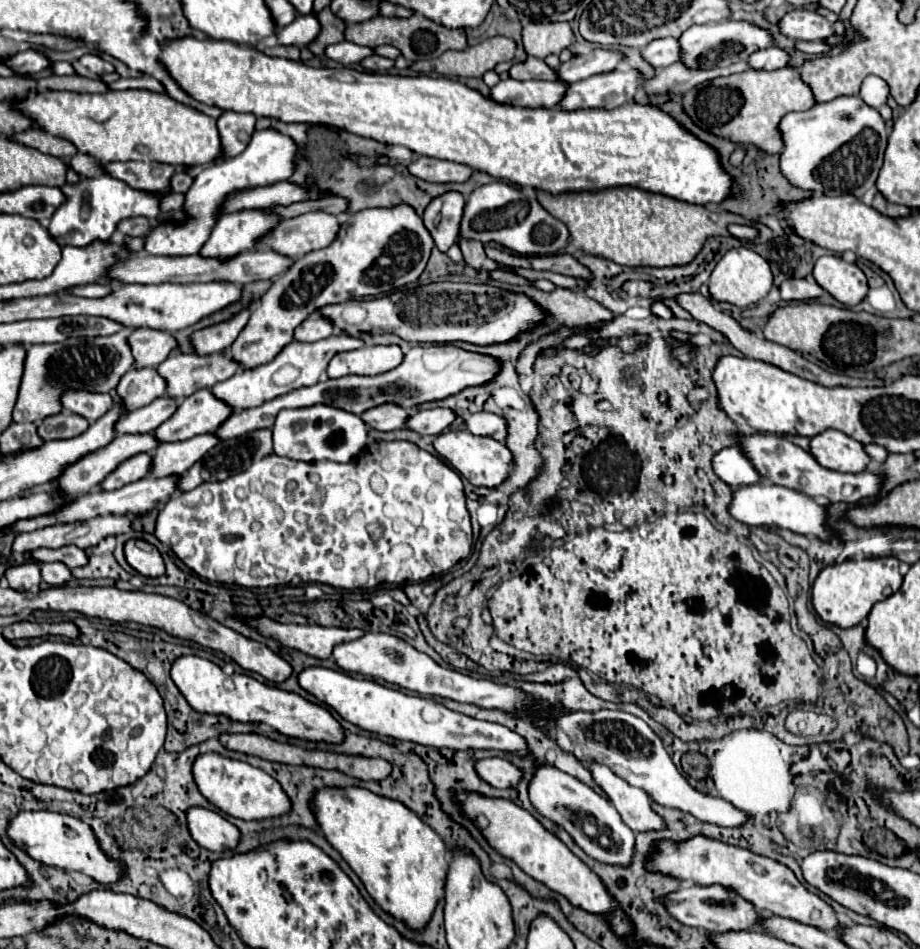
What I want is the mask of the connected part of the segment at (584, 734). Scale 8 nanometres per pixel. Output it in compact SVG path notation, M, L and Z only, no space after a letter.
M559 710L561 716L557 722L549 720L549 732L557 738L557 744L573 752L581 762L599 762L609 766L619 778L645 790L657 804L667 808L677 808L693 814L697 820L721 826L721 828L737 828L751 820L743 810L737 810L733 804L723 798L709 796L705 792L695 790L687 778L675 768L671 756L663 748L661 738L637 716L621 712L621 710L599 710L599 712L567 712Z

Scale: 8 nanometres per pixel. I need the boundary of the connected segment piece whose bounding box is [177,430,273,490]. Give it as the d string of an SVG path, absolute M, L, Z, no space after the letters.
M255 430L251 434L245 436L237 436L231 440L221 442L217 448L213 448L211 452L207 452L207 456L203 456L203 460L195 462L187 474L181 476L181 480L177 482L179 490L193 490L203 482L217 482L217 480L225 480L233 474L239 474L243 470L247 470L255 460L265 458L267 454L273 452L273 444L271 444L271 430Z

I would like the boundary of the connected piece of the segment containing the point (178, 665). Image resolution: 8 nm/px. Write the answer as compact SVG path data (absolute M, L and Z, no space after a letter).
M179 656L173 662L171 678L175 686L179 688L179 692L185 696L185 700L189 702L189 706L197 712L223 714L239 722L265 722L289 738L303 738L303 740L313 740L313 742L323 740L323 742L333 742L333 744L343 740L339 722L323 706L317 706L301 698L299 694L263 684L247 674L227 676L211 660L205 660L199 656Z

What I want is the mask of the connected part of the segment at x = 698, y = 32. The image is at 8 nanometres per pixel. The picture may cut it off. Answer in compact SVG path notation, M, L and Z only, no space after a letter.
M723 20L715 24L697 24L691 26L679 38L681 44L681 60L689 68L715 68L715 66L731 66L739 62L739 58L749 58L753 52L775 46L775 38L771 30L755 26L751 22Z

